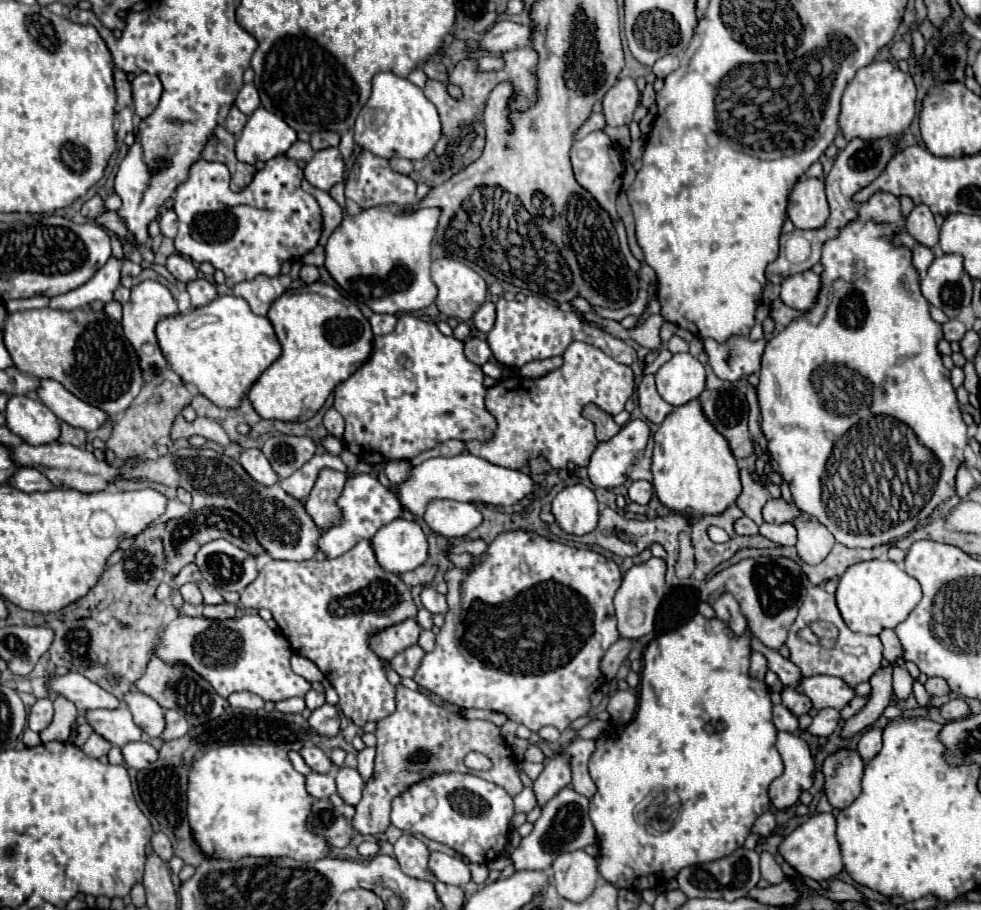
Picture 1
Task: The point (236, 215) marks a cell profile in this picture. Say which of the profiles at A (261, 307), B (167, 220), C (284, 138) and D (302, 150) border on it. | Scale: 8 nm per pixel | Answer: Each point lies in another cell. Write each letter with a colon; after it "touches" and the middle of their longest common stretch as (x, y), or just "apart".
A: touches (255, 277)
B: touches (177, 222)
C: touches (275, 156)
D: touches (291, 157)

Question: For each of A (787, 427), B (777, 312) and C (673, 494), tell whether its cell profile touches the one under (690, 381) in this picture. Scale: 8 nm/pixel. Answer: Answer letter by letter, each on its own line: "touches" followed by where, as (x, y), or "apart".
A: apart
B: apart
C: touches (687, 401)

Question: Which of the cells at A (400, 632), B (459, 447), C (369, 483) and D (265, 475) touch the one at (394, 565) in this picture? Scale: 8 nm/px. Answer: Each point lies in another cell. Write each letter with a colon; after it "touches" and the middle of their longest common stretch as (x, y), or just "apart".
A: apart
B: apart
C: touches (385, 524)
D: apart

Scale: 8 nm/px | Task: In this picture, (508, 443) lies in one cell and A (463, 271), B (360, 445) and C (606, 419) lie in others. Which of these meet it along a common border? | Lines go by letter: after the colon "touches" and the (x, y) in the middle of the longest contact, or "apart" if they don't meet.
A: apart
B: touches (492, 417)
C: touches (595, 430)

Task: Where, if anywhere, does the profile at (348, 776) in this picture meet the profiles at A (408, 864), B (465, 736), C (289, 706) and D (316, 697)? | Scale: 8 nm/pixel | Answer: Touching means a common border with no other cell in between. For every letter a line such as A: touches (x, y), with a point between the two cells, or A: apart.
A: apart
B: touches (362, 793)
C: apart
D: apart

